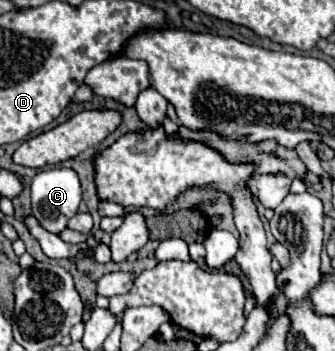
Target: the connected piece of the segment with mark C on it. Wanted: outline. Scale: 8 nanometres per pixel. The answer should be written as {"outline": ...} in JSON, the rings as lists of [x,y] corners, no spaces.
{"outline":[[[45,169],[31,181],[33,217],[39,225],[59,235],[81,203],[81,185],[73,169]]]}

